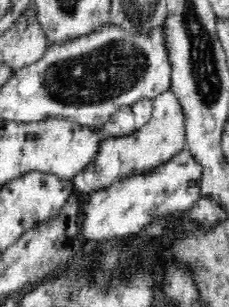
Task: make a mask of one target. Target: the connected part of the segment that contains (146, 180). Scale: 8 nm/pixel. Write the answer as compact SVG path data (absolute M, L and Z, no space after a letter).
M183 149L171 162L151 174L121 179L105 189L88 193L80 201L78 225L81 240L92 245L109 243L135 236L145 229L145 224L167 212L186 214L199 198L201 175L201 165L188 149Z

